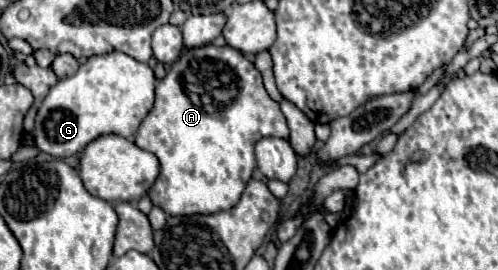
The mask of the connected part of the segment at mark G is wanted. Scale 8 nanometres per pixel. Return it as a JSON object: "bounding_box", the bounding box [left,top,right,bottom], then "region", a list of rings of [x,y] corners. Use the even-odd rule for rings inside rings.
{"bounding_box":[36,52,154,158],"region":[[[122,52],[88,58],[70,78],[60,80],[36,116],[36,146],[56,158],[74,156],[102,134],[132,138],[154,106],[154,70]]]}

